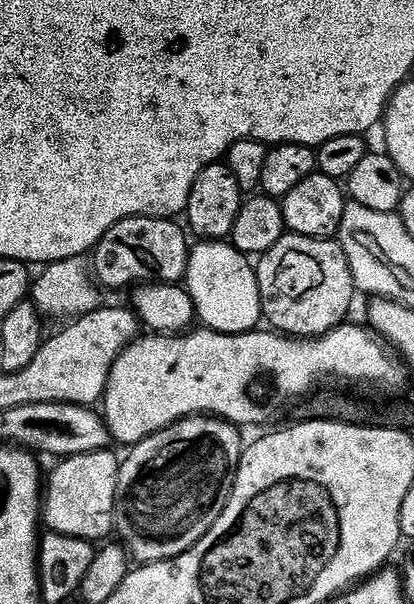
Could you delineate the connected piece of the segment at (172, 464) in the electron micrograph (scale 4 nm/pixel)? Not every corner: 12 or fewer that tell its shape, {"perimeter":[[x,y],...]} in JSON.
{"perimeter":[[187,416],[126,449],[113,532],[132,561],[217,522],[245,440]]}

